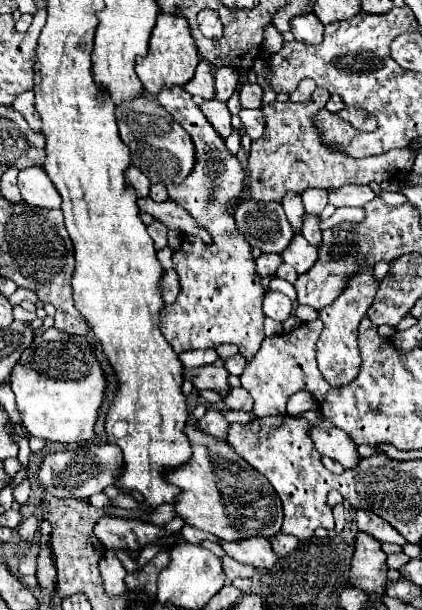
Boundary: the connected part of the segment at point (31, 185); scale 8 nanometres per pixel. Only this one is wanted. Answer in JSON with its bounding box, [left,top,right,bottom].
[19,167,59,209]

